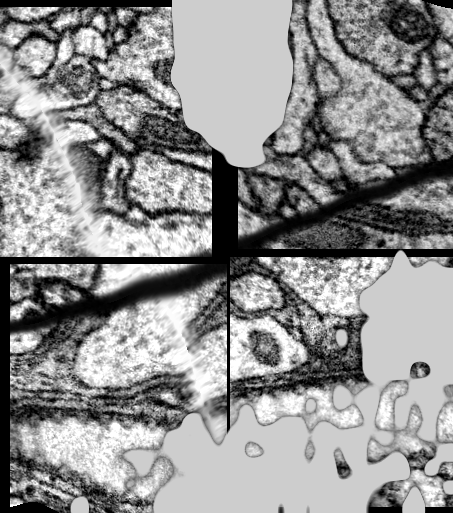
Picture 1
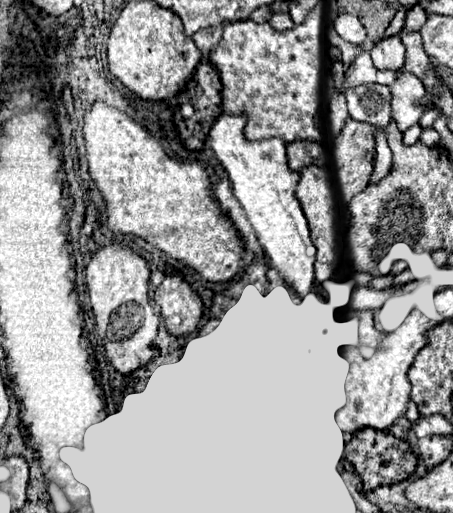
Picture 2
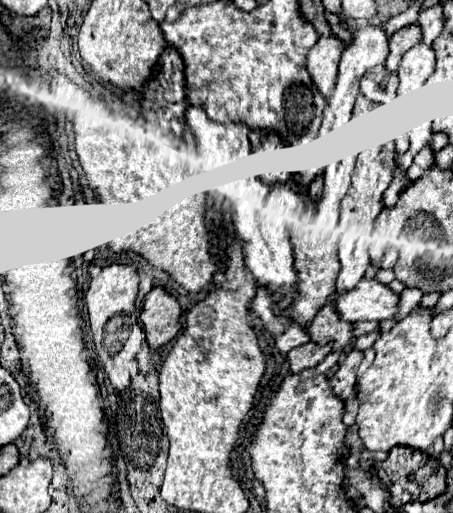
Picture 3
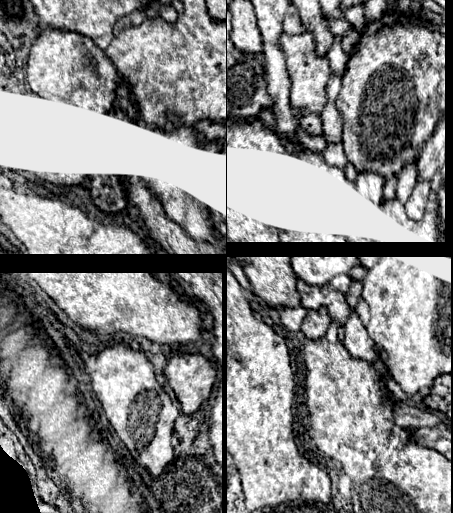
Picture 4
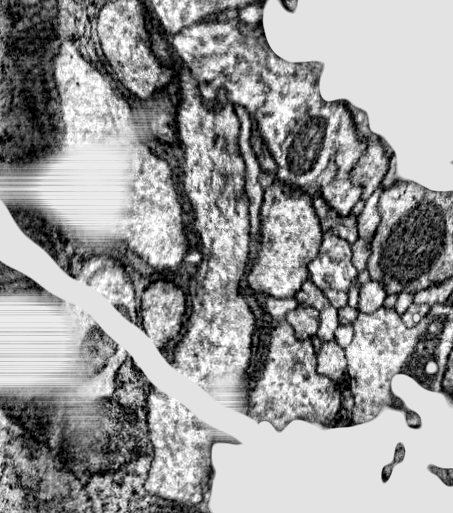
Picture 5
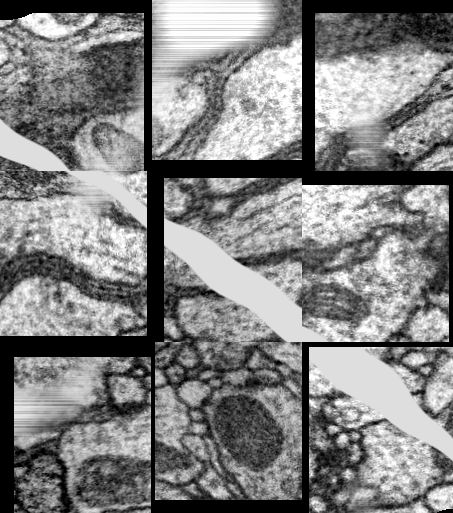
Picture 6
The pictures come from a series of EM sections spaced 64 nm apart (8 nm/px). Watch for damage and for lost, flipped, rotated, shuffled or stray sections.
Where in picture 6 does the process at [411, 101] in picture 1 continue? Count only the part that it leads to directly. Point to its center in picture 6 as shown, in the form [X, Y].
[141, 457]

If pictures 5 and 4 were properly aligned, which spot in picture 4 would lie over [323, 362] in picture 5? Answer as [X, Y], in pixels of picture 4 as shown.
[350, 352]

